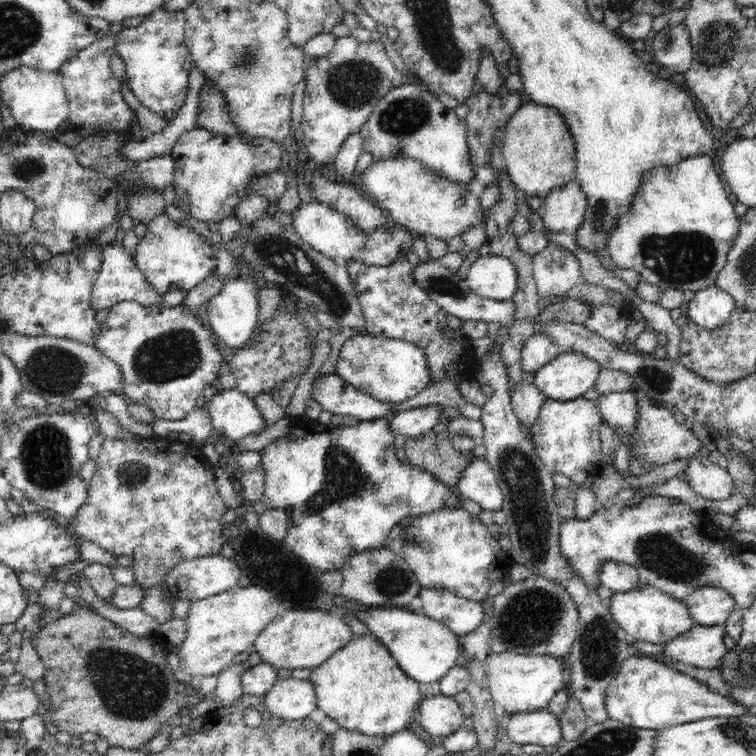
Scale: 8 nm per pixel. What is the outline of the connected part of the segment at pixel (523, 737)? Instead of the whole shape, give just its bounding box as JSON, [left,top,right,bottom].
[505,708,562,747]

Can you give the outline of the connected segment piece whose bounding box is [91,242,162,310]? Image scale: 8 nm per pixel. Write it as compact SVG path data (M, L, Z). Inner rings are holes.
M117 242L106 243L101 269L91 292L91 307L94 310L108 310L115 304L124 301L137 302L142 306L149 307L160 304L161 300L162 296L152 288L149 282L146 282L146 277L137 267L134 257L126 252L124 245L120 246Z

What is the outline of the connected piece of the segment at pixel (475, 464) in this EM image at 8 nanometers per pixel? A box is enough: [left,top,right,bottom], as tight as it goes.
[456,455,503,510]

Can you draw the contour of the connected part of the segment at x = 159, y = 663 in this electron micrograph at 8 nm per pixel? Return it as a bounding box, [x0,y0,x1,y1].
[31,604,201,750]

